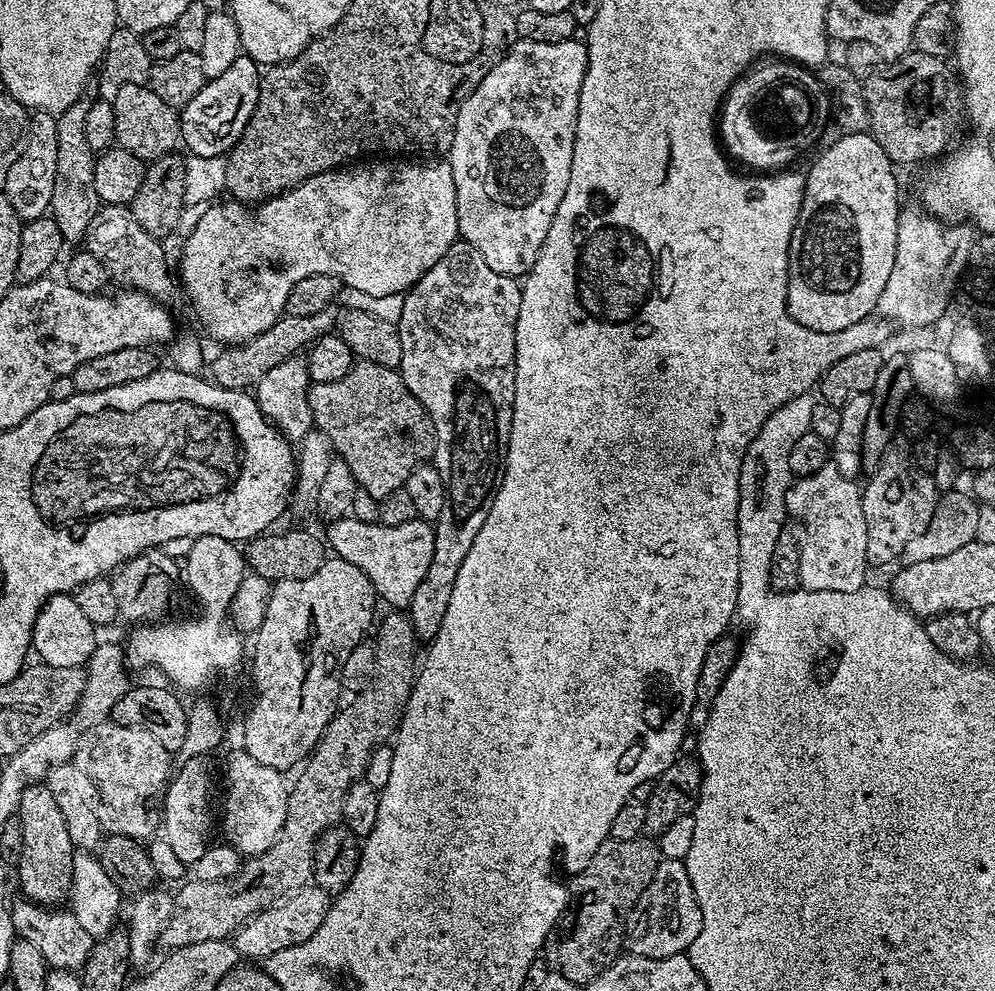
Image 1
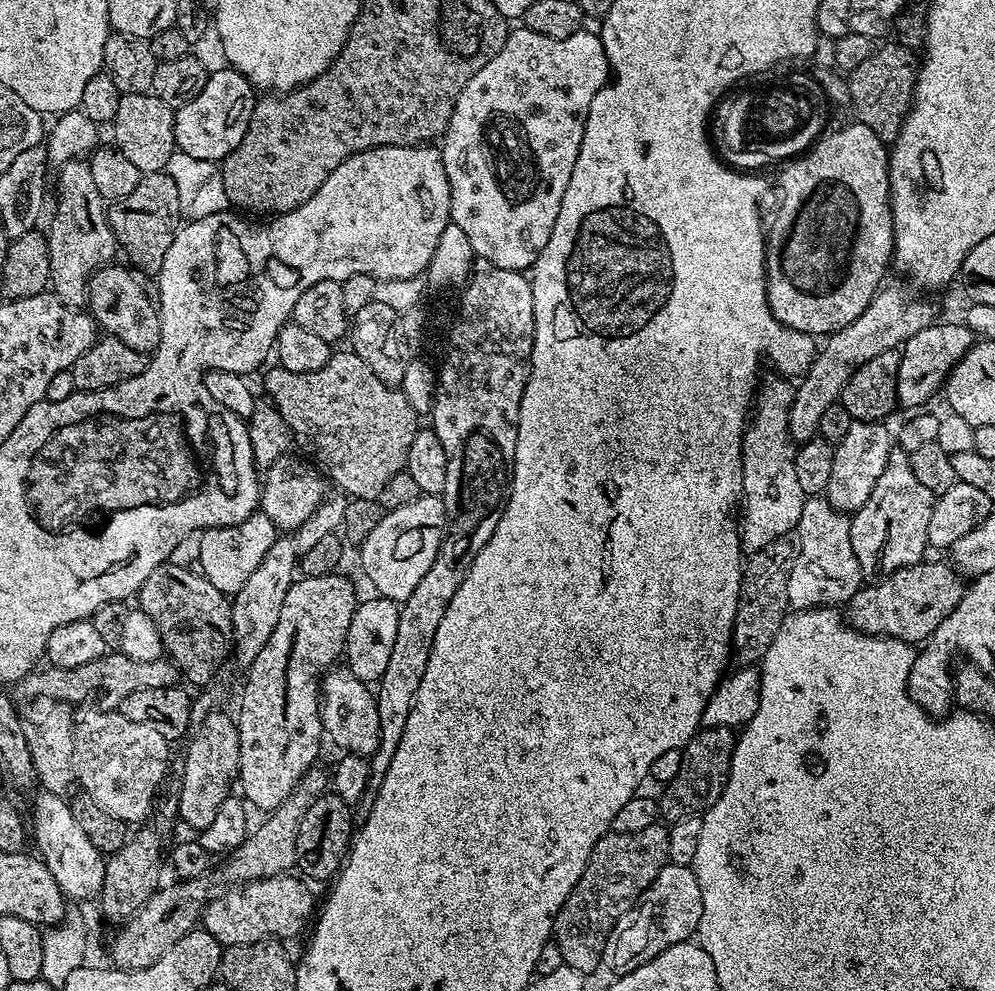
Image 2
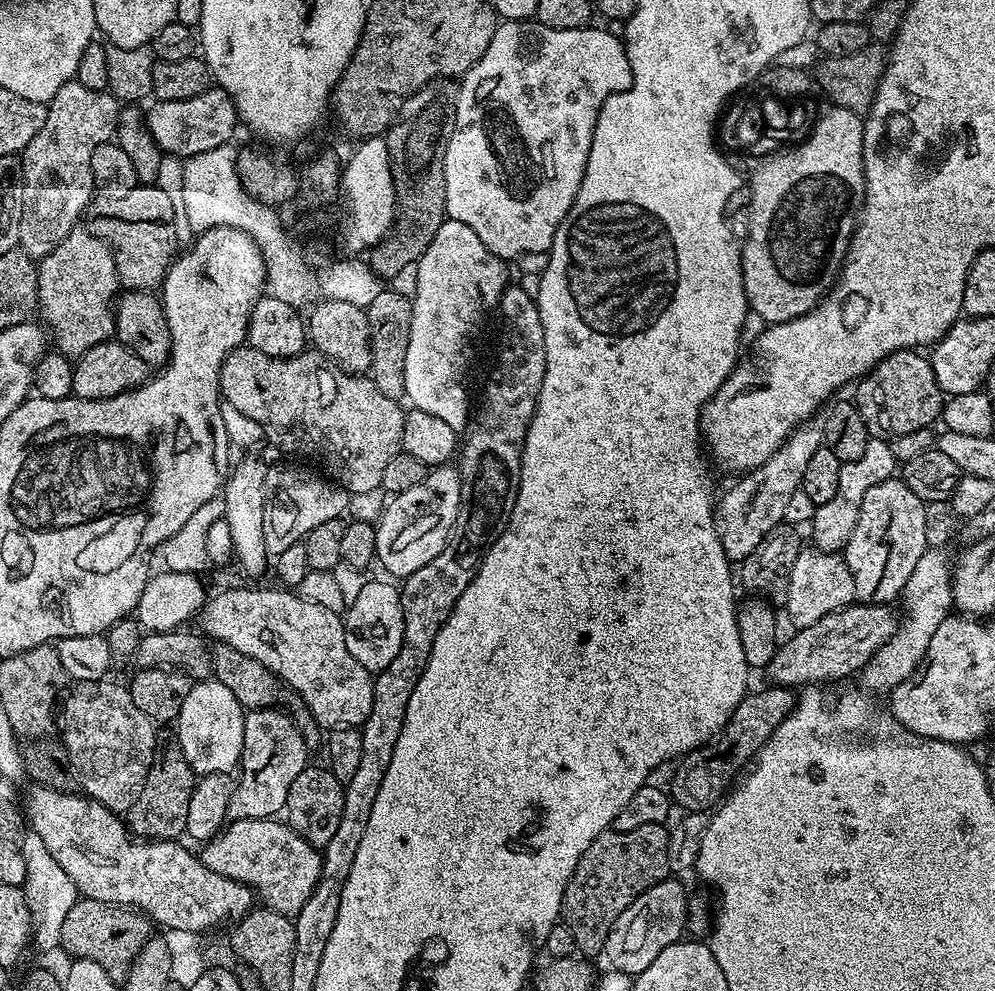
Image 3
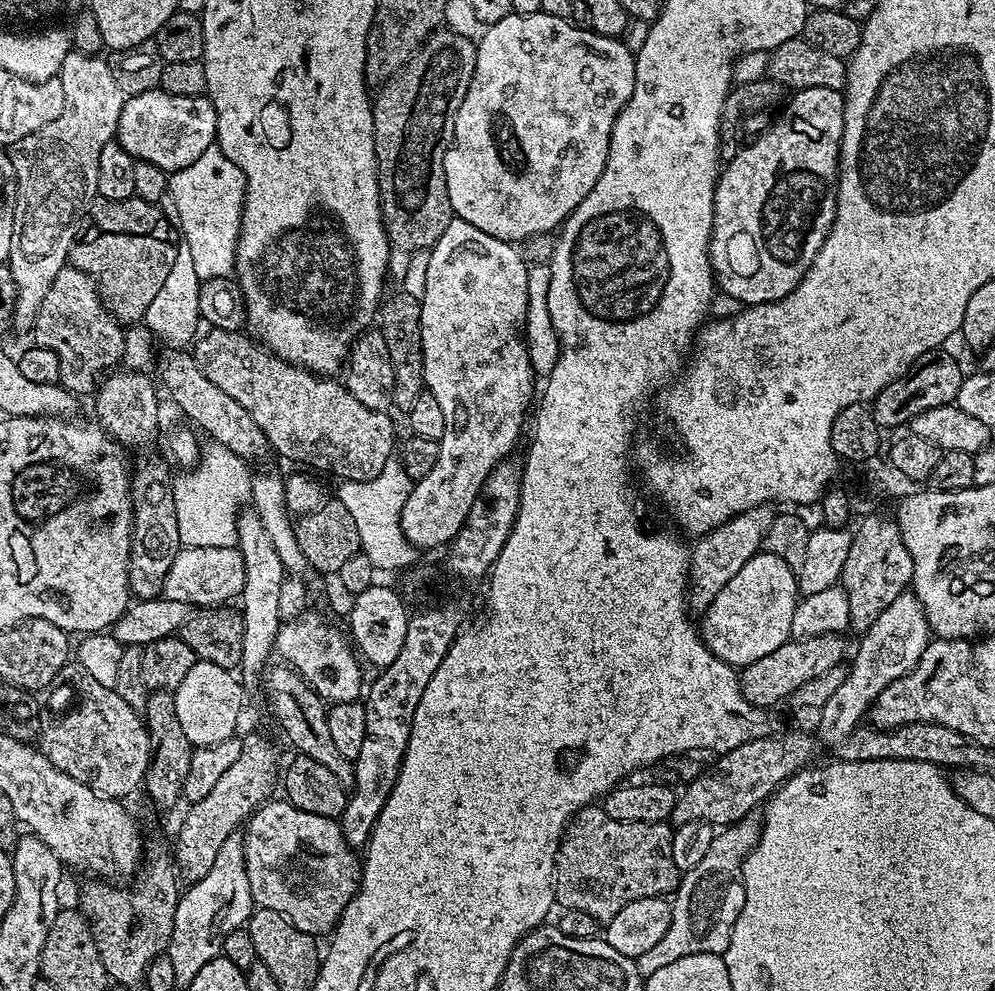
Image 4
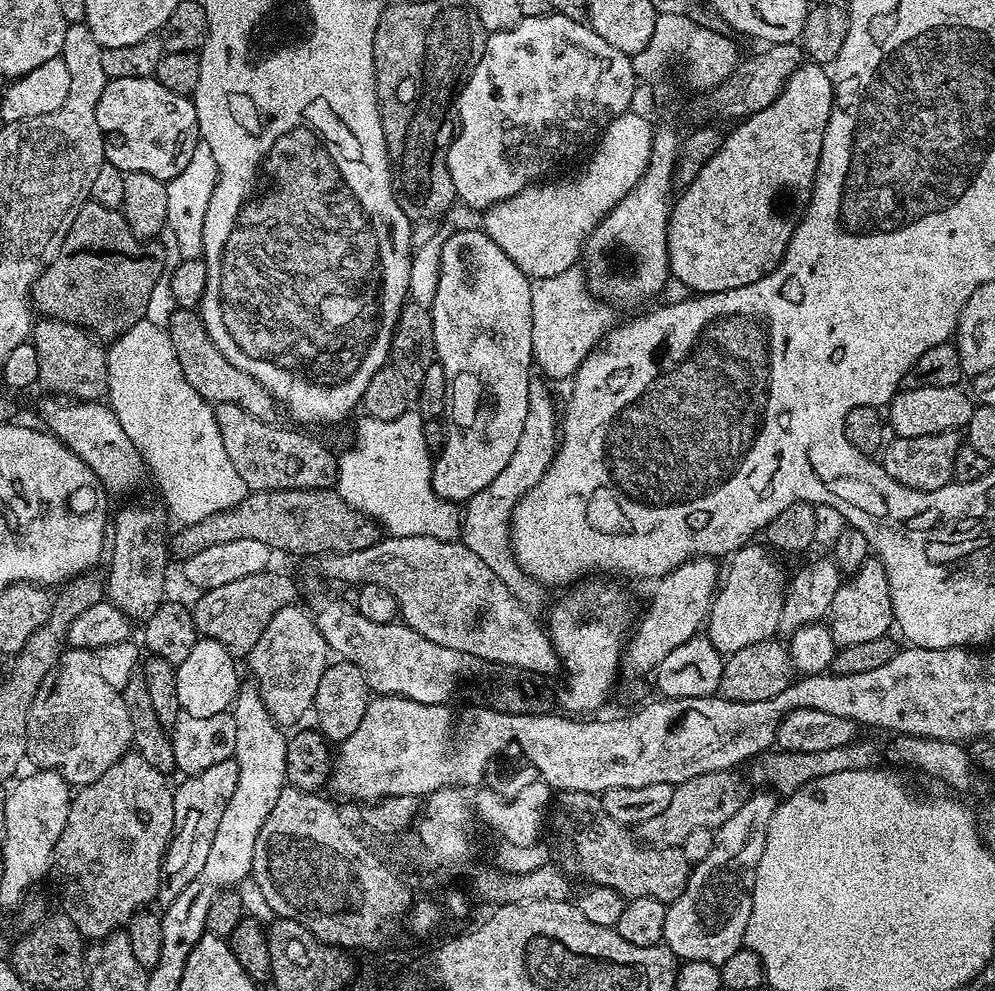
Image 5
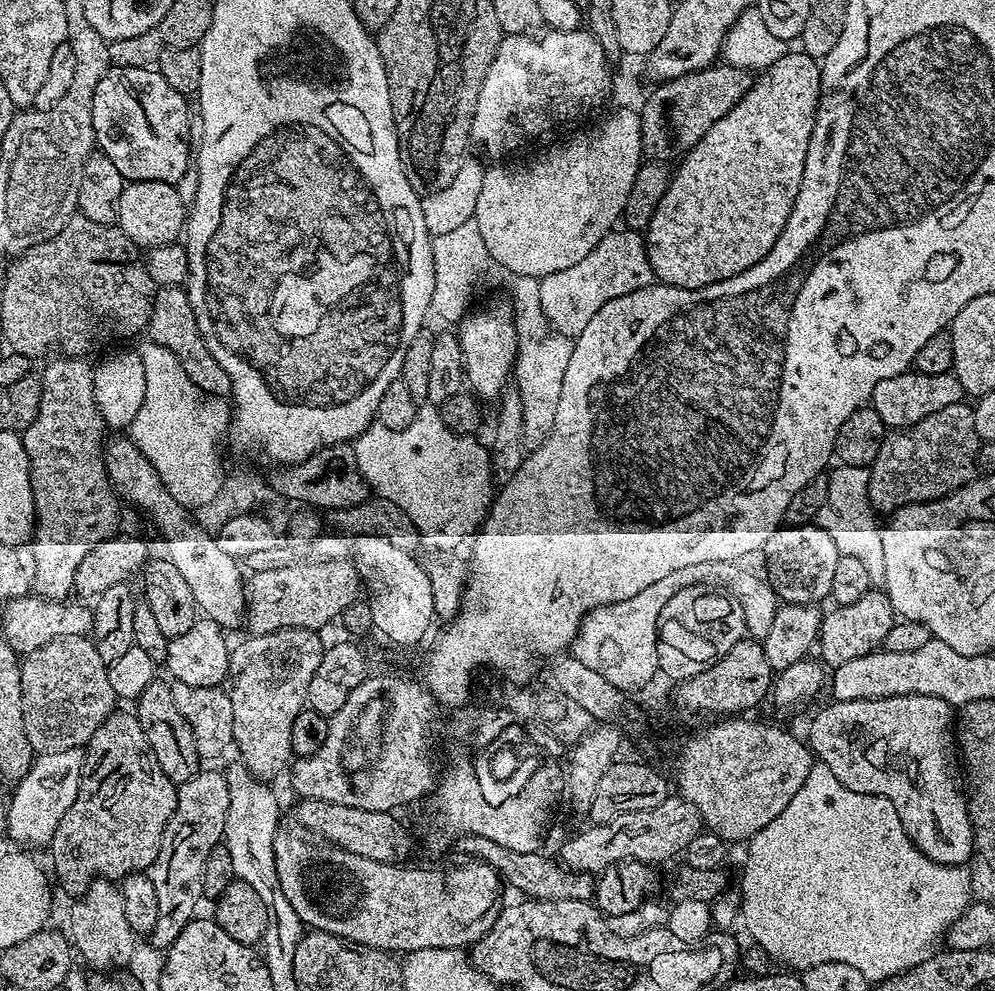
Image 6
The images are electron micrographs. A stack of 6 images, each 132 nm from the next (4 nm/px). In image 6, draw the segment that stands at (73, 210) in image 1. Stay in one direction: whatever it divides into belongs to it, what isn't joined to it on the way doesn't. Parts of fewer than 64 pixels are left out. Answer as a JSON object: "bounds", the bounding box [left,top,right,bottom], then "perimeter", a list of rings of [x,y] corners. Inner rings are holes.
{"bounds":[22,358,122,602],"perimeter":[[[52,358],[48,362],[44,373],[38,376],[42,390],[38,418],[34,418],[32,425],[23,432],[22,439],[28,455],[32,501],[36,511],[30,541],[34,550],[34,592],[45,600],[64,602],[73,595],[78,566],[82,566],[86,554],[90,554],[103,540],[110,540],[117,535],[122,504],[104,465],[106,425],[95,402],[93,365],[84,358]]]}

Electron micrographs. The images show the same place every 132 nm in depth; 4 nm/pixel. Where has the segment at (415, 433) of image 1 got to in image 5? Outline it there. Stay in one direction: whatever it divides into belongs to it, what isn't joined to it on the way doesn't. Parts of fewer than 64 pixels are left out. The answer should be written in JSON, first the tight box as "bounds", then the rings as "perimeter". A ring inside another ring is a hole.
{"bounds":[167,308,278,421],"perimeter":[[[177,308],[170,314],[167,330],[170,342],[174,342],[174,354],[182,366],[182,374],[186,374],[186,382],[190,382],[190,386],[194,386],[194,390],[198,390],[198,394],[202,394],[204,400],[213,406],[242,406],[246,414],[254,414],[254,418],[266,421],[271,421],[275,417],[272,415],[278,412],[278,405],[266,390],[266,386],[262,386],[258,378],[250,378],[246,370],[238,370],[238,366],[234,366],[234,362],[230,362],[230,358],[226,358],[226,354],[222,354],[218,346],[214,346],[203,320],[200,319],[199,311]]]}

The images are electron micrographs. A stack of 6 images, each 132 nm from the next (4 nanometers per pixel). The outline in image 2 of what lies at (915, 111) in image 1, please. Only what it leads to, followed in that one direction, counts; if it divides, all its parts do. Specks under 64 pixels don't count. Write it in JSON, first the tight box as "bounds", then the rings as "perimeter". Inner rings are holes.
{"bounds":[846,42,918,142],"perimeter":[[[899,42],[877,47],[853,72],[847,73],[846,79],[851,100],[851,111],[856,111],[855,119],[861,124],[870,126],[874,134],[885,142],[895,140],[900,127],[908,117],[916,95],[916,73],[918,56],[911,48],[904,48]]]}

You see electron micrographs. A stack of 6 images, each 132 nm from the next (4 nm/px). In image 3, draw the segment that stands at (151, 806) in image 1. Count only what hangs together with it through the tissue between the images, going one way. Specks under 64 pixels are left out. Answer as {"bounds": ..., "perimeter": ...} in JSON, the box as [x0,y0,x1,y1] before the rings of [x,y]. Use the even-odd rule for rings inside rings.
{"bounds":[62,679,158,814],"perimeter":[[[107,679],[103,680],[91,680],[85,684],[77,683],[76,688],[68,696],[68,701],[63,701],[62,712],[64,708],[64,736],[62,736],[62,743],[69,754],[69,760],[73,764],[74,770],[77,771],[77,776],[80,779],[80,787],[91,799],[97,800],[102,806],[106,806],[110,811],[117,814],[127,813],[130,806],[134,806],[134,802],[138,802],[138,794],[142,794],[142,786],[146,782],[146,774],[150,774],[150,762],[154,758],[156,753],[156,745],[158,743],[158,737],[156,737],[156,731],[158,731],[157,725],[146,714],[142,714],[142,710],[138,710],[138,706],[134,706],[134,698],[128,693],[127,687],[122,683],[120,684],[108,684]]]}

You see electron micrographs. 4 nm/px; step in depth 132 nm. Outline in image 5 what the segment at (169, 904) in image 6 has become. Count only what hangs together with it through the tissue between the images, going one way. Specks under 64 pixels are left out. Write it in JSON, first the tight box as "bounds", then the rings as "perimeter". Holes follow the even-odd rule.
{"bounds":[156,759,238,906],"perimeter":[[[235,759],[218,762],[218,766],[210,766],[210,770],[202,770],[193,776],[184,776],[181,781],[181,784],[177,783],[174,788],[174,814],[176,815],[178,827],[172,841],[168,843],[168,853],[164,855],[162,870],[160,871],[160,885],[158,886],[158,894],[156,895],[156,900],[164,906],[170,902],[174,902],[174,898],[178,898],[178,894],[182,894],[182,890],[186,890],[186,886],[190,886],[190,882],[194,882],[194,878],[198,878],[198,873],[202,871],[202,866],[206,862],[206,854],[210,854],[210,842],[214,842],[214,830],[218,830],[218,822],[222,822],[222,810],[226,810],[226,802],[230,802],[230,797],[234,795],[234,786],[238,786],[238,766]]]}

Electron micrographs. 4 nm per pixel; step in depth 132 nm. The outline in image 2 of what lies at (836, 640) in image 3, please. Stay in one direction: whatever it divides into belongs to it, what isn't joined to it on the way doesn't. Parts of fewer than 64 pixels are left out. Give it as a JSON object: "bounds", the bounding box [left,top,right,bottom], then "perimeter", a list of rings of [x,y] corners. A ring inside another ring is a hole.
{"bounds":[846,563,966,646],"perimeter":[[[928,563],[911,564],[875,582],[865,583],[846,601],[848,623],[865,636],[893,636],[913,646],[927,641],[938,630],[942,618],[958,606],[966,589],[961,573],[951,563]]]}

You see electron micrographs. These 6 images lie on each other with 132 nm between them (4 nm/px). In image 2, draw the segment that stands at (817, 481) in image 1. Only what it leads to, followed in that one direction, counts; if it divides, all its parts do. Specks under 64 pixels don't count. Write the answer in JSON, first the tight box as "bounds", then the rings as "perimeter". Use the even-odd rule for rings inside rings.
{"bounds":[788,495,862,609],"perimeter":[[[823,495],[810,496],[805,499],[802,510],[798,513],[800,553],[794,562],[794,570],[790,570],[790,582],[788,583],[788,602],[793,609],[840,606],[862,587],[858,558],[850,542],[851,525],[851,519],[834,506],[830,506],[830,502]]]}

